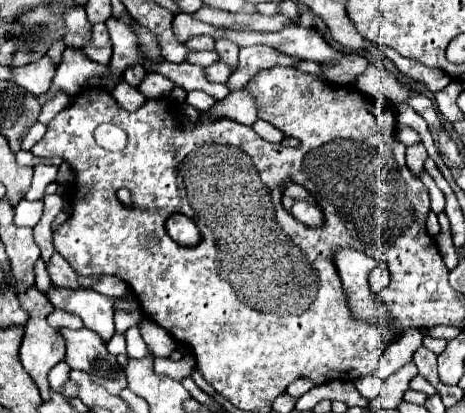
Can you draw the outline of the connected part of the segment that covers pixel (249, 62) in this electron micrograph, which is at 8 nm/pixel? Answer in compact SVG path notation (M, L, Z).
M253 45L253 47L243 47L239 51L239 65L233 71L233 75L229 77L229 89L241 89L245 87L259 71L263 69L271 69L277 65L297 65L299 61L293 57L287 57L283 53L279 53L273 47L267 45Z

